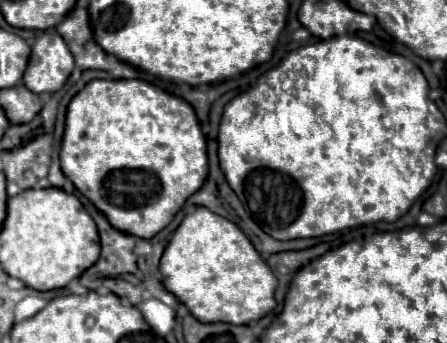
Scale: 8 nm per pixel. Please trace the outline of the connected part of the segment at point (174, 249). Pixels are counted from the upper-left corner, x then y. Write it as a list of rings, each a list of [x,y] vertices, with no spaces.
[[[198,206],[176,228],[160,260],[162,282],[200,322],[248,324],[264,318],[274,306],[276,276],[244,232],[230,220]]]

